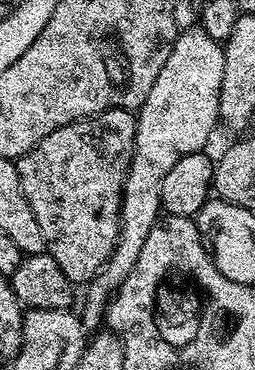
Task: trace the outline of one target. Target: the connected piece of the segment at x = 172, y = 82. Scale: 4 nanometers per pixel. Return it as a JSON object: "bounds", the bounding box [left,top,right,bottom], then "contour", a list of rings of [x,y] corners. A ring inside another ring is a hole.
{"bounds":[82,24,223,331],"contour":[[[192,24],[189,30],[181,29],[177,33],[170,56],[166,56],[166,64],[162,64],[162,72],[158,72],[158,80],[154,80],[154,88],[150,88],[150,96],[146,96],[144,103],[138,107],[136,147],[120,201],[120,235],[106,264],[87,283],[82,313],[85,331],[101,329],[112,295],[124,283],[126,276],[130,276],[142,252],[142,244],[146,244],[146,236],[150,236],[150,228],[154,228],[161,217],[160,193],[166,172],[170,172],[182,156],[201,153],[212,129],[218,126],[223,67],[223,45],[215,42],[199,25]]]}

